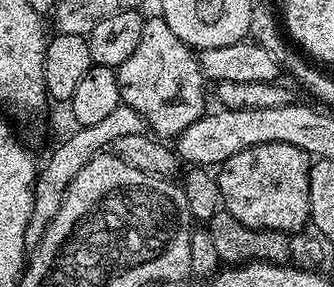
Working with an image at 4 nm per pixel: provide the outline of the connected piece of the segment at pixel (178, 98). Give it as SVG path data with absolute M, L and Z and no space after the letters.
M149 16L142 27L142 40L126 63L117 65L118 91L123 104L134 107L144 117L144 124L157 138L175 139L186 127L204 116L204 85L199 56L184 45L164 22L163 16Z

